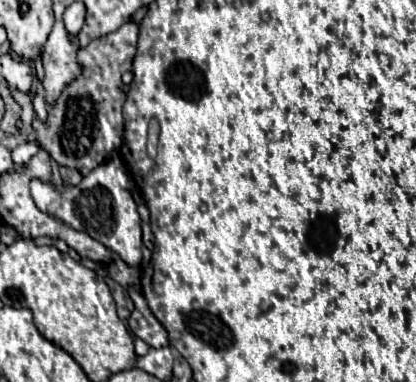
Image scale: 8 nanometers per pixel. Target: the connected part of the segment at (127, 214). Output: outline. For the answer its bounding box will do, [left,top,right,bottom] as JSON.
[29,157,142,267]

